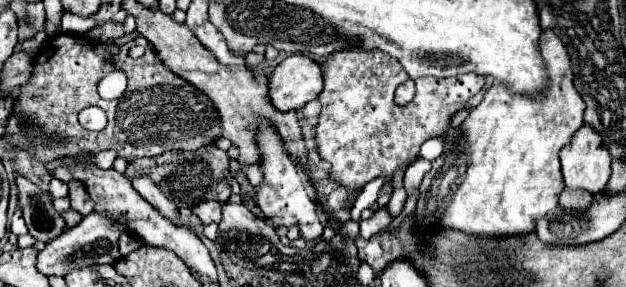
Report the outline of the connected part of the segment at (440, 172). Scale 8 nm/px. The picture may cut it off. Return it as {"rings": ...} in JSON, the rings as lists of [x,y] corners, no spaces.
{"rings":[[[543,31],[541,35],[541,41],[539,41],[539,51],[543,55],[543,61],[547,65],[547,95],[537,95],[535,99],[531,99],[531,95],[511,95],[511,91],[507,91],[507,87],[503,87],[503,83],[493,83],[493,87],[485,93],[483,101],[479,107],[471,109],[469,117],[461,123],[459,127],[459,135],[457,139],[449,139],[445,143],[445,151],[441,157],[437,157],[431,165],[431,171],[423,177],[423,183],[421,183],[421,193],[419,193],[419,201],[417,201],[417,207],[415,207],[415,213],[417,213],[417,219],[421,223],[425,223],[425,215],[435,215],[439,217],[439,223],[447,229],[459,229],[467,235],[521,235],[521,233],[529,233],[535,229],[535,221],[543,215],[547,215],[553,207],[557,207],[557,195],[559,191],[563,191],[565,183],[563,183],[563,173],[561,173],[561,163],[559,163],[559,151],[561,147],[573,137],[573,133],[583,125],[583,111],[585,111],[585,103],[581,99],[581,95],[575,91],[575,85],[573,85],[573,71],[571,71],[571,61],[567,59],[567,49],[563,47],[563,41],[553,33],[553,31]]]}

